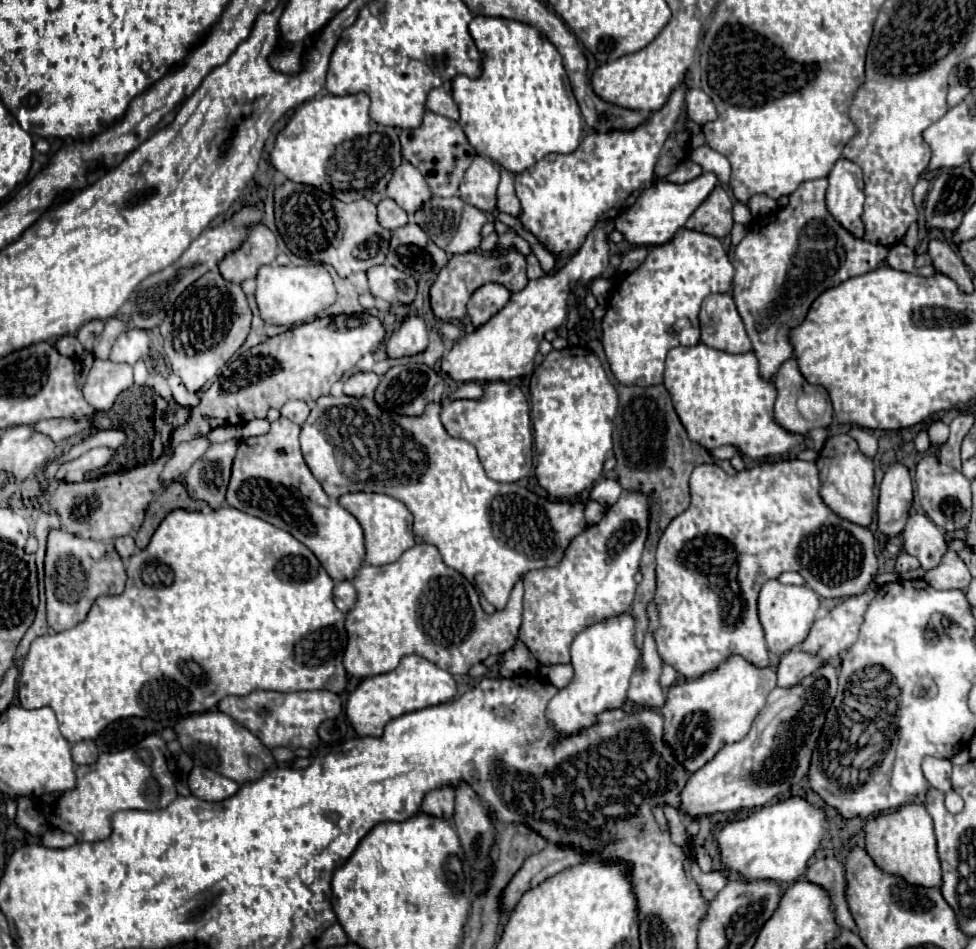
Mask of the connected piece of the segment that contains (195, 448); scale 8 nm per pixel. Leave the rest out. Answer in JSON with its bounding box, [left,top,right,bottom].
[160,439,210,485]

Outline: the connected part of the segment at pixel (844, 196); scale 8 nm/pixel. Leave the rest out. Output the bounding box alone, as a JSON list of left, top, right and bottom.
[826,159,864,239]

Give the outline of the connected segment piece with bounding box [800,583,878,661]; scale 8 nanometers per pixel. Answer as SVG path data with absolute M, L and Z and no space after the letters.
M872 583L862 595L856 595L856 597L848 597L844 599L838 607L834 607L826 617L814 621L808 637L804 639L804 643L800 643L800 649L802 651L808 651L810 655L820 655L820 659L828 661L832 657L838 657L842 651L850 649L852 643L858 639L858 629L864 621L864 611L868 609L868 603L876 597L876 589L878 585Z

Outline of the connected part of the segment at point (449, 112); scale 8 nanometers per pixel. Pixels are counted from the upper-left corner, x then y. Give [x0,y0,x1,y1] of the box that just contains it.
[426,81,458,119]

